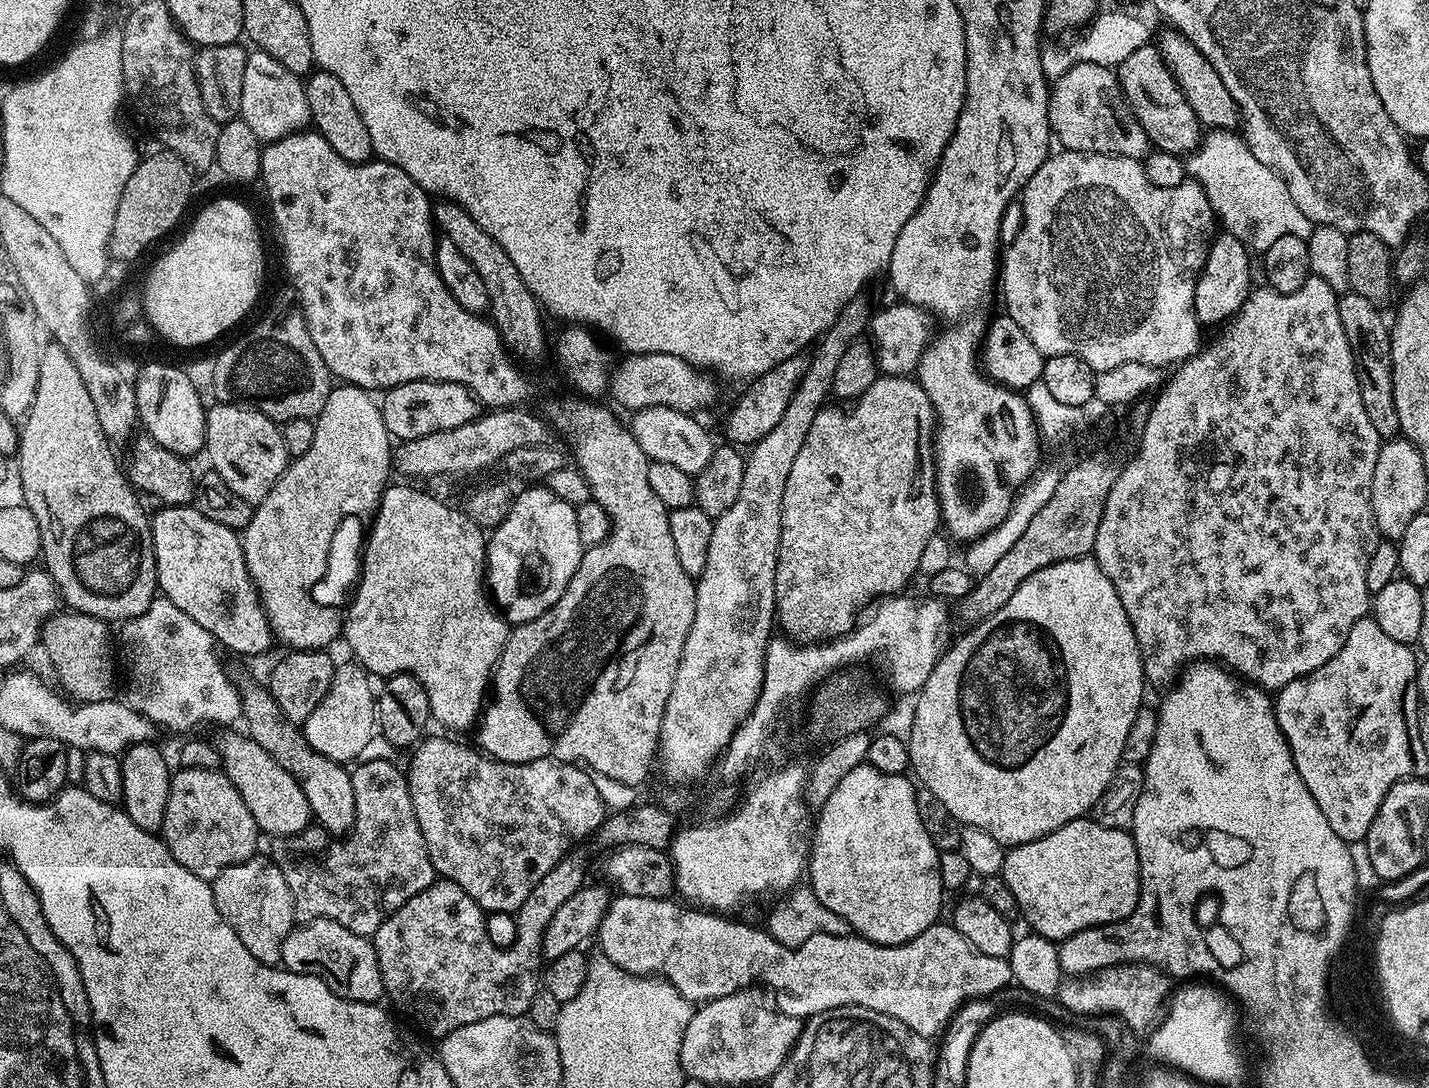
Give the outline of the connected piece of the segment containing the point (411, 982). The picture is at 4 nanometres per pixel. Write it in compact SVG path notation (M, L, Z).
M572 859L559 860L554 870L530 892L516 922L516 941L508 948L499 948L490 942L490 934L486 934L486 912L462 886L440 878L422 890L422 894L414 894L410 902L394 910L394 914L382 922L370 938L382 970L387 999L392 999L417 1024L415 1027L421 1033L429 1032L435 1038L443 1038L458 1030L458 1026L482 1022L482 1018L525 1015L534 994L542 986L542 937L546 935L546 926L550 926L550 918L554 918L562 902L586 884L583 862Z

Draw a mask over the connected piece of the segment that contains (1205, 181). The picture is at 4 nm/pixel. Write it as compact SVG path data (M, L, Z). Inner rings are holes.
M1235 131L1219 133L1220 148L1208 152L1208 160L1189 159L1186 172L1206 190L1216 219L1227 235L1238 238L1249 249L1264 253L1274 241L1286 234L1308 241L1314 227L1310 218L1298 210L1286 182L1270 166L1262 166L1248 149L1248 144ZM1236 135L1236 136L1235 136ZM1192 160L1192 161L1191 161Z

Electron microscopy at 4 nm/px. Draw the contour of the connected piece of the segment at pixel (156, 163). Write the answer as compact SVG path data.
M157 150L153 156L139 161L136 166L136 175L131 176L120 195L118 210L114 214L112 231L108 233L108 255L114 260L134 262L155 240L160 240L180 219L187 210L192 194L193 171L182 162L182 158L174 152Z

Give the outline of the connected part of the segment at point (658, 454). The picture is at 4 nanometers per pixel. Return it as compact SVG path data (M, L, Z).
M646 406L635 409L631 413L630 427L634 442L642 446L649 461L667 462L686 470L686 474L696 477L706 470L706 462L710 462L714 441L712 436L699 424L697 417L690 412L683 412L668 406Z

